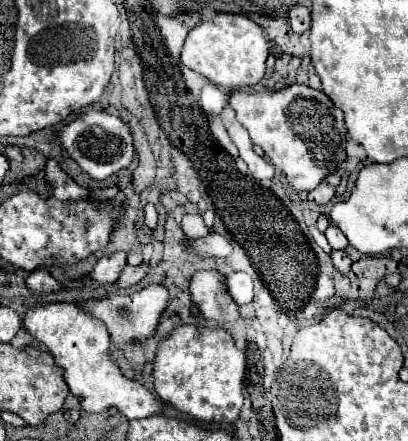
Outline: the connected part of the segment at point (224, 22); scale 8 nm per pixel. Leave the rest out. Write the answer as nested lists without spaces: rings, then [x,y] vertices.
[[[215,13],[213,19],[189,31],[181,51],[181,63],[219,87],[251,87],[263,79],[267,55],[269,43],[255,21],[241,13]]]

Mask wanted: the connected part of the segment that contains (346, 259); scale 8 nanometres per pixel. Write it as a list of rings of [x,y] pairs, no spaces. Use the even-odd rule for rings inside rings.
[[[333,251],[333,253],[331,253],[331,259],[333,259],[333,265],[335,265],[341,273],[349,273],[349,269],[351,269],[351,257],[349,257],[345,251]]]

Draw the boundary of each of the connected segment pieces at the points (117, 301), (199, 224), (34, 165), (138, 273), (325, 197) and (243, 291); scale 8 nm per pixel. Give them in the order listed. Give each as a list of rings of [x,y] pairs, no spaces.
[[[149,285],[143,291],[133,293],[133,295],[111,295],[101,301],[85,301],[85,303],[81,303],[81,309],[85,309],[87,313],[95,315],[101,321],[105,321],[105,325],[111,333],[111,349],[123,349],[129,341],[137,343],[137,341],[153,335],[167,301],[169,301],[169,295],[163,285]]]
[[[185,213],[183,221],[181,221],[181,229],[189,239],[197,239],[197,237],[205,237],[205,235],[213,233],[211,229],[205,227],[203,217],[197,213]]]
[[[17,147],[17,159],[11,159],[11,169],[5,177],[5,183],[21,181],[23,177],[37,175],[45,167],[47,157],[33,147]]]
[[[127,265],[123,271],[121,271],[121,277],[117,279],[117,287],[121,289],[127,289],[131,285],[135,285],[137,281],[141,281],[147,273],[147,265],[139,265],[139,267],[131,267]]]
[[[339,171],[331,173],[331,177],[325,177],[325,181],[321,181],[321,185],[317,189],[309,191],[309,203],[313,203],[313,205],[327,205],[331,201],[331,197],[335,195],[339,179],[341,179]]]
[[[241,271],[227,273],[223,279],[223,285],[235,301],[241,301],[241,299],[249,301],[249,295],[253,295],[253,281],[247,273],[241,273]]]

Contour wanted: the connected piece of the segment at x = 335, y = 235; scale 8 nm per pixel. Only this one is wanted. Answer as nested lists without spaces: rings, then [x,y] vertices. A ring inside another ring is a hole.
[[[329,225],[327,227],[327,231],[325,231],[325,237],[329,239],[329,243],[331,243],[331,247],[333,249],[345,249],[347,247],[347,237],[343,235],[343,231],[341,229],[337,229],[335,225]]]

